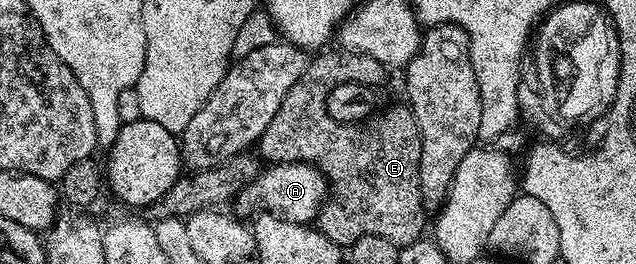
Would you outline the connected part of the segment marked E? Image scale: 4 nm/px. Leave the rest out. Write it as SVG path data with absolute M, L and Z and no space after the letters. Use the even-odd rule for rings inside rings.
M306 72L301 75L299 82L295 82L295 86L291 86L291 90L287 94L287 98L283 98L283 106L279 106L279 114L275 114L275 118L271 118L271 126L267 126L267 130L262 134L259 141L259 156L262 161L269 164L311 164L314 168L321 169L325 175L326 181L331 185L331 191L326 195L325 202L321 206L321 211L317 213L315 227L318 232L322 232L327 239L335 242L339 246L352 246L356 240L364 236L378 236L379 238L387 238L398 246L413 244L415 241L422 239L424 230L427 228L427 220L425 224L425 215L427 209L421 200L421 187L419 186L419 162L421 161L421 131L417 125L417 120L413 117L412 108L404 103L397 104L394 108L389 108L385 113L380 113L381 118L372 119L364 126L355 124L340 124L335 122L335 118L331 118L331 114L327 114L327 102L321 104L321 96L327 96L325 92L321 92L321 80L313 80L311 74Z

